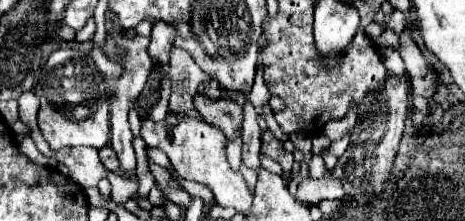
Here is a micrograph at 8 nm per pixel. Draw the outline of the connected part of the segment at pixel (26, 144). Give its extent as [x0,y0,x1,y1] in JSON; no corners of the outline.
[19,135,50,166]

